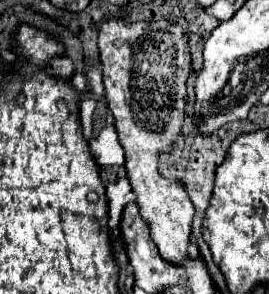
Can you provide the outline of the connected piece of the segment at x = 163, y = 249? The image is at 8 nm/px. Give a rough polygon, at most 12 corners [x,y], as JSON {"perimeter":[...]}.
{"perimeter":[[167,20],[103,22],[99,58],[125,168],[161,256],[195,208],[157,172],[181,134],[191,54]]}

